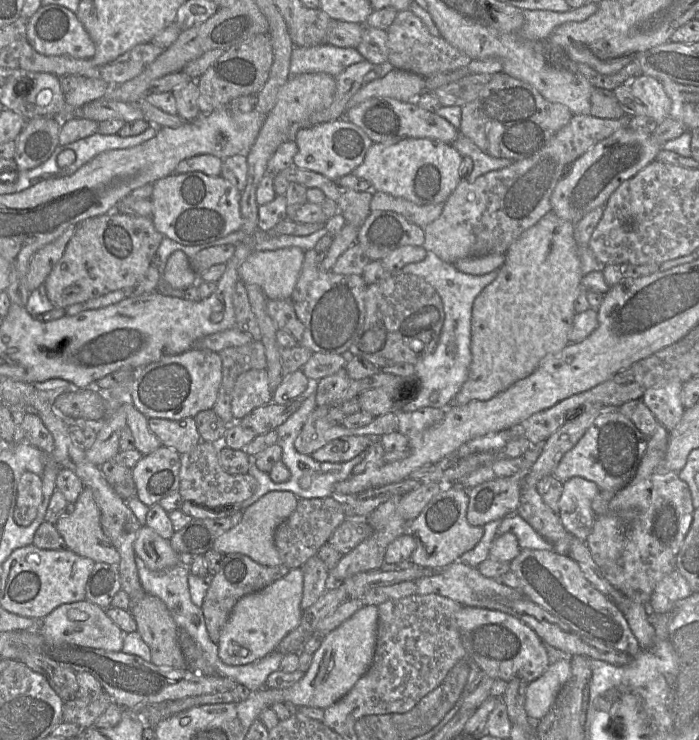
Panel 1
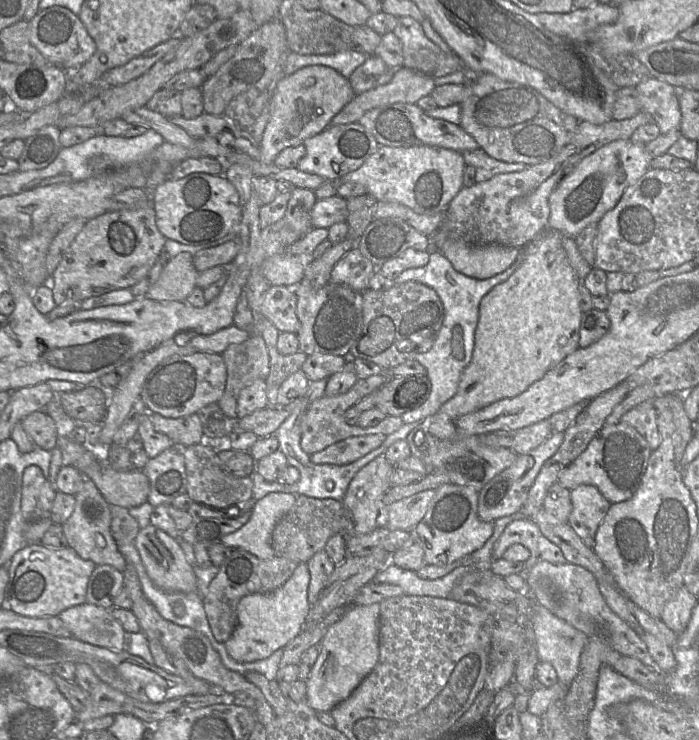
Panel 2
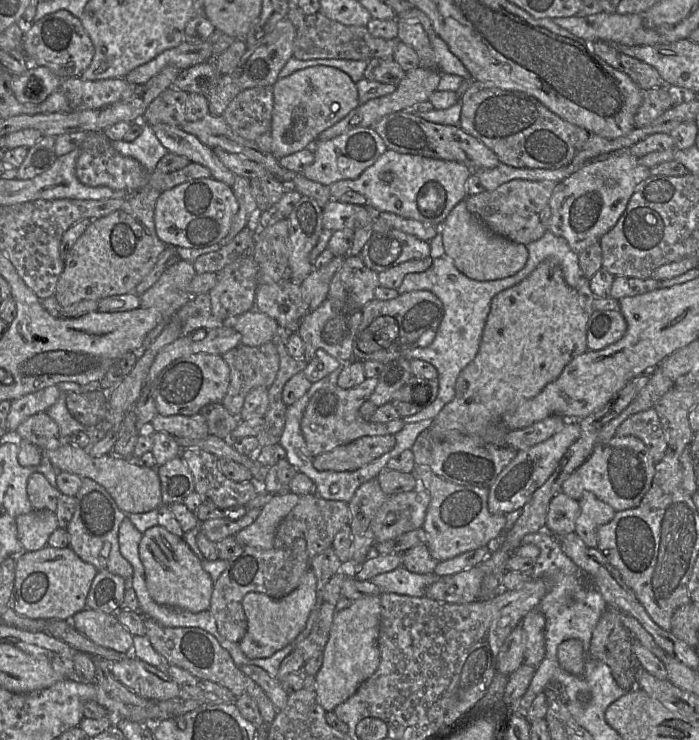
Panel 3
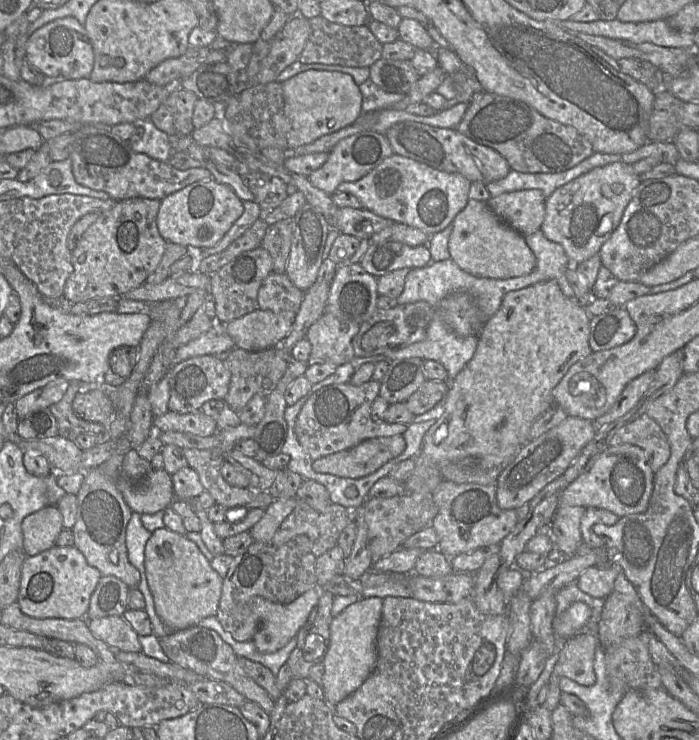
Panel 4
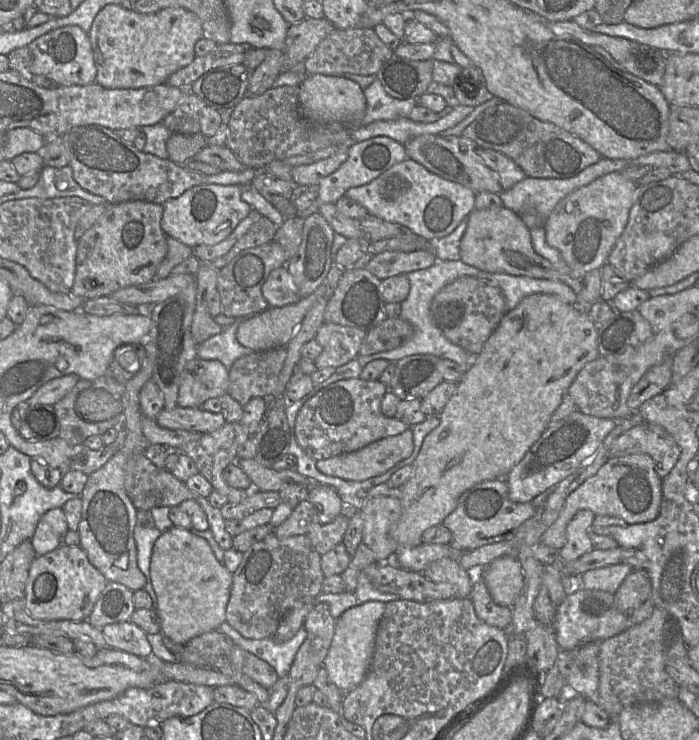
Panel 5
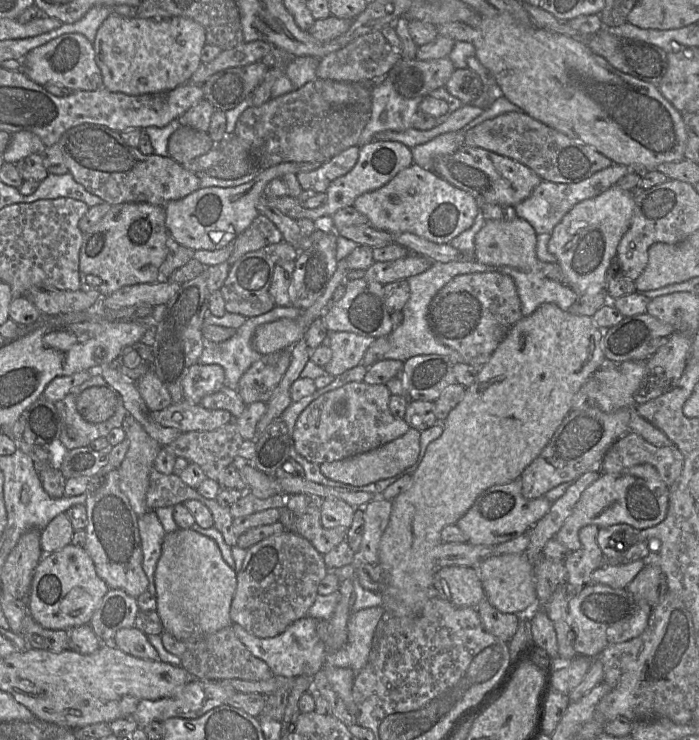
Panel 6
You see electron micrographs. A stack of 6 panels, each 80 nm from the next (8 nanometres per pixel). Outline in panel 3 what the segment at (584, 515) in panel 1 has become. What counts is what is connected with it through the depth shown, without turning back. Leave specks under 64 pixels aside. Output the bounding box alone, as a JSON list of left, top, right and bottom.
[575,491,616,548]

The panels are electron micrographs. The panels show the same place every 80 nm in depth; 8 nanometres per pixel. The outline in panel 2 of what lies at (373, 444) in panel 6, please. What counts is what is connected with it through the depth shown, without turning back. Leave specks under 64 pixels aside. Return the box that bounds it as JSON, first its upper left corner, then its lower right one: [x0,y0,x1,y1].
[300,372,403,455]

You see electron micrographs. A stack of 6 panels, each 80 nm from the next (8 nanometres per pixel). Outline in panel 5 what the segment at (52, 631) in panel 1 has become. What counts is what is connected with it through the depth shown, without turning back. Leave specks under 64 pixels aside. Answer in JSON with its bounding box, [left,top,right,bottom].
[101,621,152,658]

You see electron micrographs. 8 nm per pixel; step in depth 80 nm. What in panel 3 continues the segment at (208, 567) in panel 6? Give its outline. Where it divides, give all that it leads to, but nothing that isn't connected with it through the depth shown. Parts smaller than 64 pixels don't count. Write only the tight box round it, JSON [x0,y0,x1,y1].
[139,525,214,613]

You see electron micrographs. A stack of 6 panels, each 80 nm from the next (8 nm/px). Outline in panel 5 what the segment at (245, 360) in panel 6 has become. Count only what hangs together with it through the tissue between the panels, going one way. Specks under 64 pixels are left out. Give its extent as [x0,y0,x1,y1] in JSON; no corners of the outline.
[197,314,254,370]

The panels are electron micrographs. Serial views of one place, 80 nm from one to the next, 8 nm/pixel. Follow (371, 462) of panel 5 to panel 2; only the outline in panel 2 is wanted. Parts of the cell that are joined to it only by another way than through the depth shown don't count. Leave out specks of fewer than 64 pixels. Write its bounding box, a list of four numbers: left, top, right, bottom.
[312,434,386,465]

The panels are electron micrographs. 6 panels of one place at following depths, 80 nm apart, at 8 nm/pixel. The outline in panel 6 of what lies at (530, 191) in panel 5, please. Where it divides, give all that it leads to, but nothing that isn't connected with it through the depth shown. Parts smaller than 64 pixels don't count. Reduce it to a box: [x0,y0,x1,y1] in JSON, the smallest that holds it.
[514,163,628,234]

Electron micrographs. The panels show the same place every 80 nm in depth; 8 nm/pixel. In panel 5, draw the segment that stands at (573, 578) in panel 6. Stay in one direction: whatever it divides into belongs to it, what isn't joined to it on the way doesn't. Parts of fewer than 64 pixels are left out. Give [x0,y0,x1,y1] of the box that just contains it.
[559,510,595,564]

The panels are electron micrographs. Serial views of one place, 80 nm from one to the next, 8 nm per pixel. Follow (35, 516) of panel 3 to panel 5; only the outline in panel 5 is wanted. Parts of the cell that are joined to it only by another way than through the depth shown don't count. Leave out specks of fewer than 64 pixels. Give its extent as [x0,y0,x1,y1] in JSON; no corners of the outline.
[30,508,68,555]

